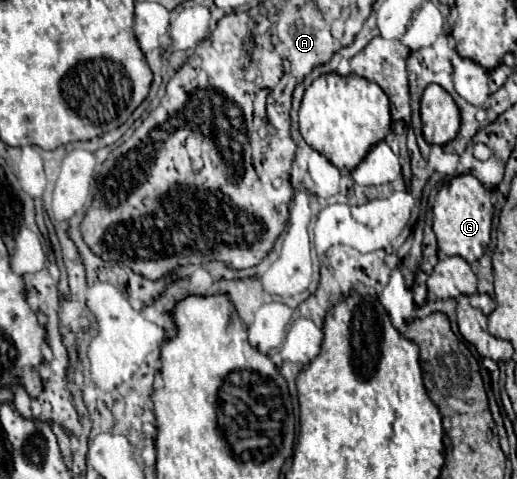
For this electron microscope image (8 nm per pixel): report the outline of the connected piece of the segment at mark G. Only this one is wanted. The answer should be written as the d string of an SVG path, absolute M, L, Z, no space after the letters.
M456 176L448 184L444 184L436 196L432 212L440 252L444 252L446 256L460 256L470 264L484 254L484 248L490 242L494 206L490 202L490 192L474 176Z

